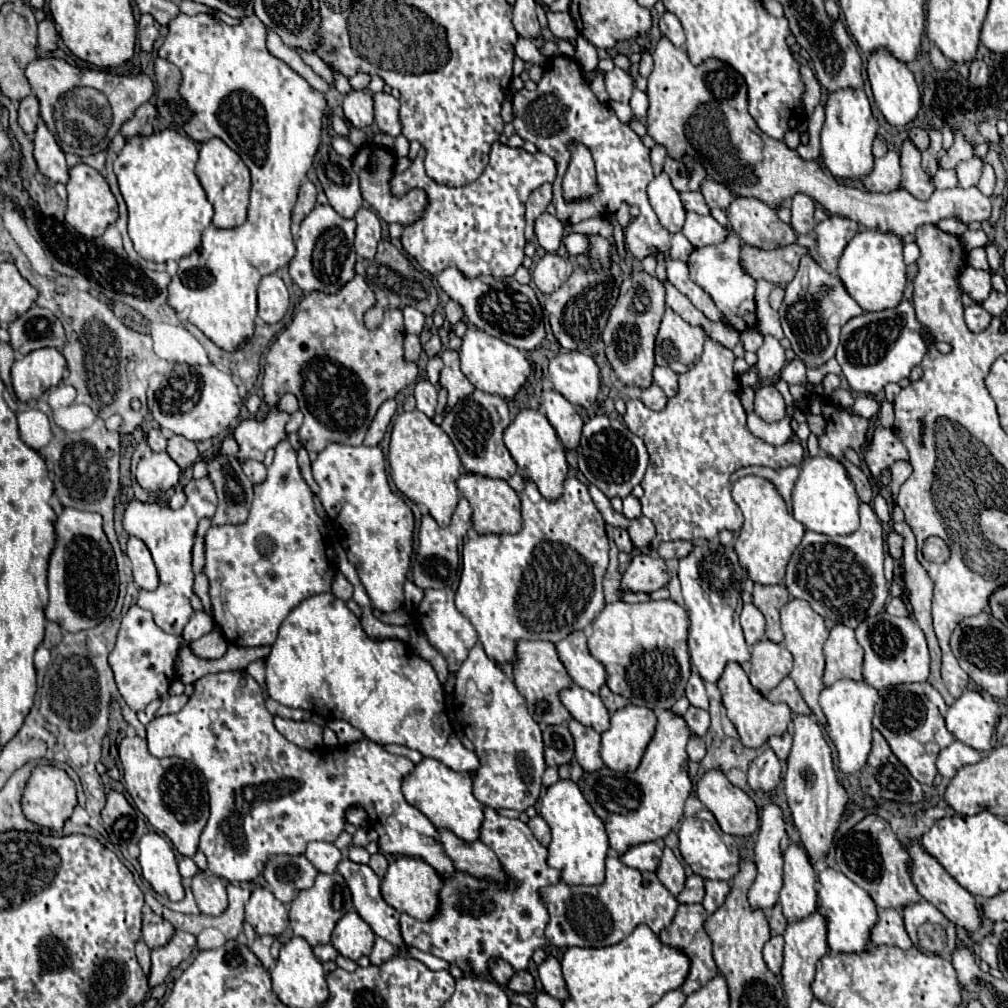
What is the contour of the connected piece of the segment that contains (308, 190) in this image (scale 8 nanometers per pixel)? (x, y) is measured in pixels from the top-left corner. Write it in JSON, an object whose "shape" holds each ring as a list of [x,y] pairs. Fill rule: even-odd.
{"shape":[[[306,180],[302,186],[300,186],[300,194],[298,194],[298,202],[294,206],[294,212],[292,212],[292,222],[294,224],[300,224],[308,214],[310,210],[316,206],[316,186]]]}

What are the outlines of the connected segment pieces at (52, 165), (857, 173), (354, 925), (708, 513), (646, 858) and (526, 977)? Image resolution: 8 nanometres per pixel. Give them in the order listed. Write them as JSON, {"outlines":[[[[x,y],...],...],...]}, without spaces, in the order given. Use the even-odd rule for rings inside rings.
{"outlines":[[[[40,120],[34,134],[34,160],[38,164],[38,172],[46,176],[50,182],[68,182],[68,166],[64,160],[64,152],[56,144],[54,136],[48,132],[46,124]]],[[[838,88],[826,96],[826,120],[822,126],[822,158],[826,168],[836,178],[860,180],[874,166],[872,142],[878,132],[878,124],[872,116],[870,102],[862,88]]],[[[352,910],[338,920],[332,932],[332,944],[342,956],[356,962],[360,956],[370,954],[374,946],[374,936],[376,934],[372,932],[372,928],[358,916],[356,910]]],[[[708,338],[704,342],[704,354],[702,358],[690,368],[688,372],[678,376],[678,392],[672,396],[664,410],[652,412],[646,408],[640,400],[628,400],[624,422],[638,438],[644,440],[650,464],[642,478],[644,496],[640,498],[642,514],[648,516],[656,526],[656,538],[652,540],[652,546],[658,546],[660,542],[670,540],[712,540],[722,530],[740,530],[742,528],[742,512],[738,504],[730,496],[730,474],[742,466],[760,464],[768,468],[784,468],[784,466],[800,466],[804,460],[804,448],[800,442],[790,440],[782,446],[770,446],[764,440],[756,438],[748,426],[746,426],[746,412],[740,404],[740,382],[732,372],[736,356],[730,348],[718,344],[716,340]]],[[[646,842],[642,846],[638,844],[638,846],[628,848],[624,854],[620,854],[620,860],[630,868],[654,872],[658,868],[660,856],[662,856],[662,848],[654,846],[654,842]]],[[[522,970],[522,972],[516,972],[512,976],[512,980],[508,982],[508,988],[514,992],[520,992],[520,994],[532,994],[536,990],[536,982],[534,982],[534,976],[530,972]]]]}

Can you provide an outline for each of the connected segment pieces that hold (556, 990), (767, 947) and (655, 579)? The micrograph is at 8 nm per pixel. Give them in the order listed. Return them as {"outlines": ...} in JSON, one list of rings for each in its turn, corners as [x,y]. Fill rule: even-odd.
{"outlines":[[[[550,954],[548,960],[544,960],[544,964],[538,966],[538,972],[540,972],[540,982],[542,982],[544,990],[546,990],[552,998],[564,1002],[566,996],[568,996],[568,992],[566,992],[566,982],[562,980],[560,962]]],[[[772,936],[766,944],[764,944],[764,962],[768,964],[768,968],[778,976],[780,968],[782,968],[782,950],[784,950],[784,938]]],[[[636,554],[620,576],[622,592],[654,592],[672,580],[672,570],[656,554]]]]}

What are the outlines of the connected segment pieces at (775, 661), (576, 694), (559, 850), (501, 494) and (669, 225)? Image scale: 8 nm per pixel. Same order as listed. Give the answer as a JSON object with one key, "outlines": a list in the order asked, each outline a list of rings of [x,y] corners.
{"outlines":[[[[760,640],[752,646],[750,654],[750,676],[758,680],[756,686],[764,696],[776,688],[792,670],[792,654],[784,644]]],[[[572,684],[570,688],[564,688],[558,696],[570,716],[576,718],[580,724],[590,726],[596,732],[604,732],[610,726],[610,714],[596,694]]],[[[558,780],[548,786],[544,798],[540,800],[540,816],[552,830],[552,844],[548,846],[548,864],[562,872],[562,882],[576,886],[588,884],[598,886],[604,882],[604,858],[608,852],[608,836],[604,822],[594,814],[582,790],[572,780]]],[[[462,472],[456,480],[456,486],[472,506],[472,528],[478,534],[516,534],[522,528],[520,498],[506,480],[494,480],[472,472]]],[[[662,172],[660,176],[656,176],[650,184],[648,184],[648,200],[654,208],[654,212],[660,218],[660,224],[668,230],[668,232],[680,232],[682,224],[684,224],[684,216],[686,210],[680,202],[680,194],[674,190],[670,178],[666,172]]]]}

